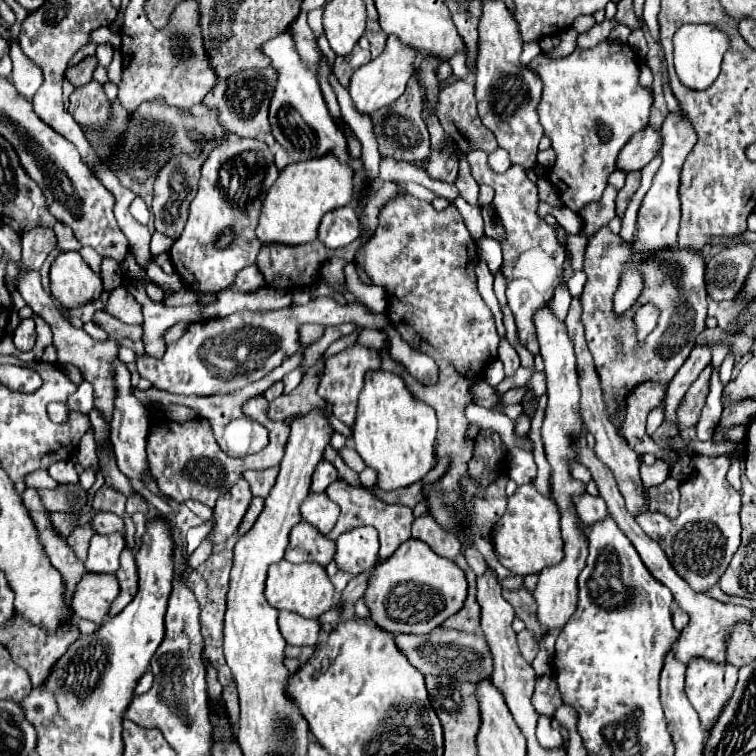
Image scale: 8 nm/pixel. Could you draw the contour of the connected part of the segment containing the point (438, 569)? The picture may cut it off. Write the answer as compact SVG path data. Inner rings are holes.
M415 538L403 542L389 560L385 560L373 570L373 576L365 590L365 604L371 610L371 620L391 634L427 634L433 628L441 626L449 616L459 612L463 608L465 598L467 598L465 572L453 560L433 554L433 550L425 546L425 542Z

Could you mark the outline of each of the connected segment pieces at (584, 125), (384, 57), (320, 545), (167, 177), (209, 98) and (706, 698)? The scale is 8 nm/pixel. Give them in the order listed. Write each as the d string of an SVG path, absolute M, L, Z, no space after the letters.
M605 40L589 50L577 48L575 52L563 58L551 58L547 54L539 54L531 60L529 68L535 70L543 82L537 114L545 130L545 136L551 140L551 148L557 154L555 164L547 172L547 178L551 184L555 184L555 190L559 192L565 206L577 212L585 204L597 202L601 198L607 186L607 178L615 170L615 162L621 146L625 146L625 142L635 132L647 126L653 94L649 88L643 88L639 84L639 64L637 64L635 50L621 42Z
M389 36L387 46L381 52L381 56L377 56L369 64L361 66L359 70L355 70L355 74L351 76L349 94L351 94L357 110L363 114L371 114L371 112L395 102L405 92L409 78L415 74L417 62L419 62L419 54L417 54L417 50L413 50L413 46L405 46L403 42L399 42L399 38Z
M307 522L297 524L291 530L291 542L285 558L289 562L317 562L327 566L335 556L335 542L317 532Z
M179 154L177 158L171 158L157 174L155 180L155 198L153 198L153 216L155 216L155 230L169 236L169 238L177 238L187 222L187 214L189 214L189 204L197 194L197 182L201 178L201 166L205 162L207 154Z
M271 66L263 70L245 70L227 80L219 80L215 88L203 98L203 106L215 108L219 112L221 126L225 126L229 134L235 134L239 138L243 136L257 138L259 134L269 132L267 110L269 110L269 100L271 100L275 82L277 82L277 74L275 70L271 70Z
M691 658L685 674L685 694L697 710L705 732L717 722L721 708L733 694L739 668L733 664L717 664L705 658Z

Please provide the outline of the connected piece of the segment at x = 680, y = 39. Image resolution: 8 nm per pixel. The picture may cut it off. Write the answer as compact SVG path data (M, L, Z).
M689 24L677 30L673 44L675 44L675 70L679 80L694 90L705 90L707 86L711 86L719 75L721 58L729 48L727 34L709 24Z

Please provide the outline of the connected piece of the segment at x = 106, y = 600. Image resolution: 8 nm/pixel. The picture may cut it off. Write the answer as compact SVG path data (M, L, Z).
M85 572L77 584L71 610L75 618L87 618L103 624L109 614L111 602L119 596L119 582L115 574L89 574Z

